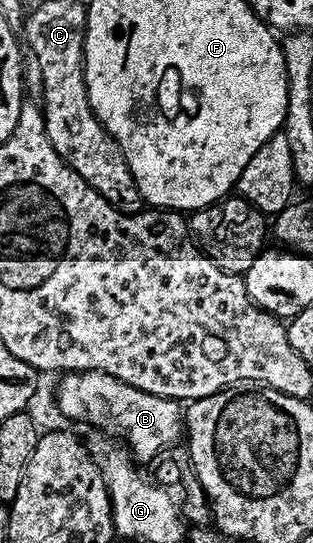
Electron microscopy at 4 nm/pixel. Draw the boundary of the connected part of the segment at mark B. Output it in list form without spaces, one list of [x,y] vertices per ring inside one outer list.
[[[73,370],[61,378],[64,379],[56,386],[56,402],[61,412],[68,418],[81,418],[108,430],[117,430],[129,442],[130,453],[137,463],[151,463],[158,455],[171,451],[172,445],[179,438],[181,441],[185,433],[182,406],[175,398],[142,392],[142,388],[134,388],[97,370]]]

